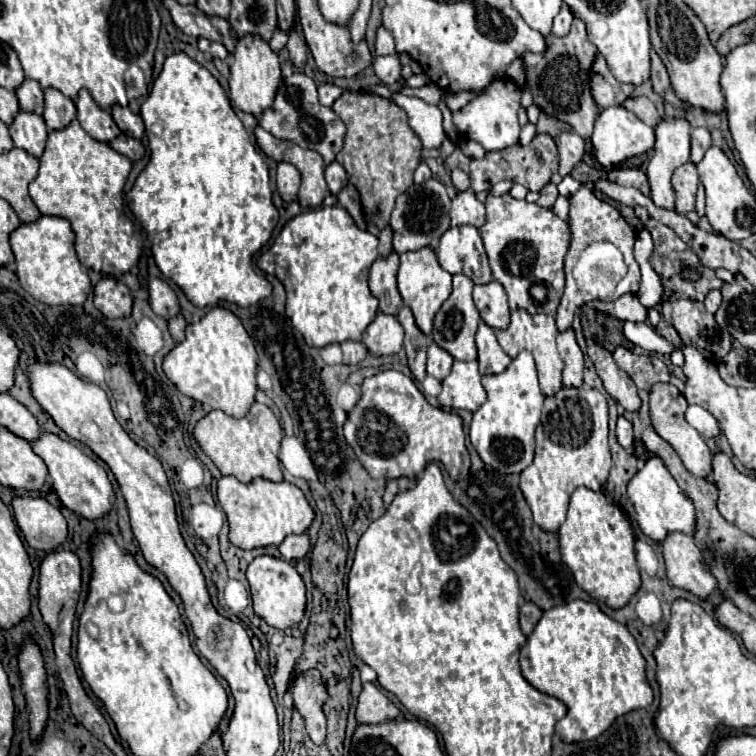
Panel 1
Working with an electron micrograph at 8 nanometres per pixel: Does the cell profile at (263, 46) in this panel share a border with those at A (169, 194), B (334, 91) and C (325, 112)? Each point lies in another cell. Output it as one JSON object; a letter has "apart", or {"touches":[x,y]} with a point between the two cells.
{"A":{"touches":[229,98]},"B":"apart","C":{"touches":[273,99]}}

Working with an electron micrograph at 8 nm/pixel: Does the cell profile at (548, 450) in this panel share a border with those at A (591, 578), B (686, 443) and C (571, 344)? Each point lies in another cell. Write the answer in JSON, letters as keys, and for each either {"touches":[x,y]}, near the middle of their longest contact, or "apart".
{"A":{"touches":[569,499]},"B":"apart","C":{"touches":[573,386]}}

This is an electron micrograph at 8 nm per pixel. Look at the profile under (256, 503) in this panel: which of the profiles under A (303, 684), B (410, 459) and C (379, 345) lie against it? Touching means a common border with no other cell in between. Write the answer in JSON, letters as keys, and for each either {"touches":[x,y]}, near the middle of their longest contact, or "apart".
{"A":"apart","B":"apart","C":"apart"}

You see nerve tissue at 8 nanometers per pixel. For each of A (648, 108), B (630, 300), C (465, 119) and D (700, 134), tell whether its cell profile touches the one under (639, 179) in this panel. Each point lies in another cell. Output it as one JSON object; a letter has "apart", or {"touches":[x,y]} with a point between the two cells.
{"A":"apart","B":"apart","C":"apart","D":"apart"}

